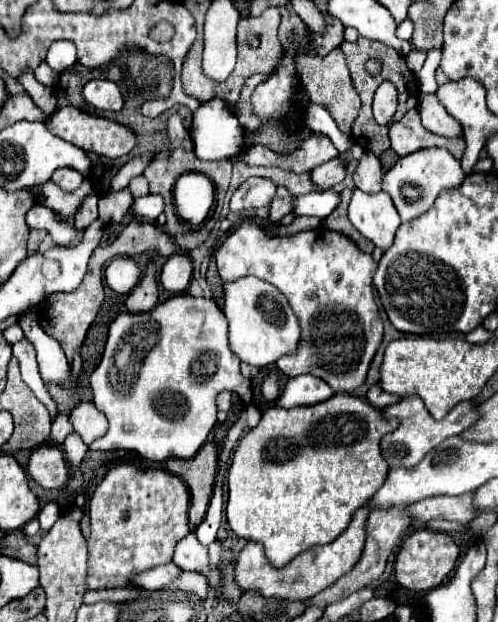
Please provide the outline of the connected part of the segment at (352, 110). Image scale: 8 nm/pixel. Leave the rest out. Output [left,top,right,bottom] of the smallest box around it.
[295,48,361,134]

